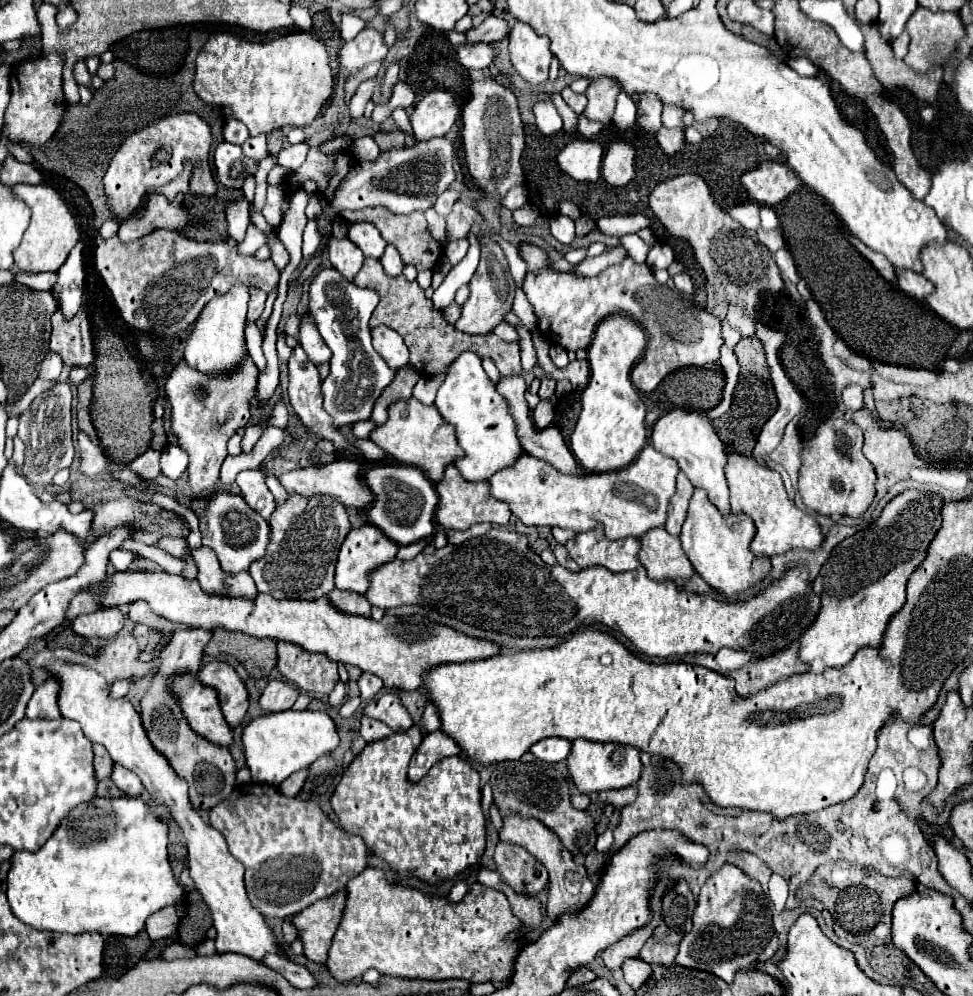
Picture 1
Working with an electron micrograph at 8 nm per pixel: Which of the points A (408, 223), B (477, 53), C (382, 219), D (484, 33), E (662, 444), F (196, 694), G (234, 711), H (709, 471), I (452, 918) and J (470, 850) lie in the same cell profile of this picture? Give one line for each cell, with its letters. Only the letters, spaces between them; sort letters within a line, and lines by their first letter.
A C
B
D
E H
F
G
I
J

